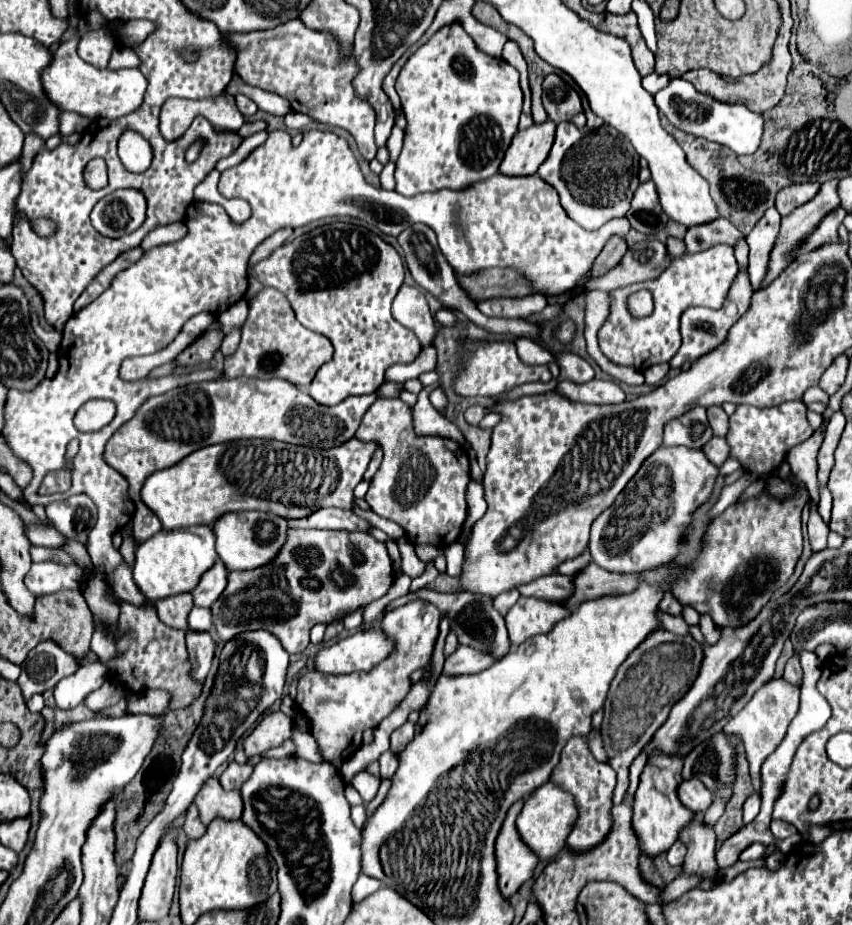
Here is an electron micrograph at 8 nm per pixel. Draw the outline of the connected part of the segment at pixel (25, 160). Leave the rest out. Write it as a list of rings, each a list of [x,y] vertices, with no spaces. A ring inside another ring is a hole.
[[[28,133],[24,139],[24,149],[22,149],[22,175],[26,175],[34,163],[34,157],[38,155],[38,151],[44,147],[44,139],[42,137],[34,137],[34,133]]]

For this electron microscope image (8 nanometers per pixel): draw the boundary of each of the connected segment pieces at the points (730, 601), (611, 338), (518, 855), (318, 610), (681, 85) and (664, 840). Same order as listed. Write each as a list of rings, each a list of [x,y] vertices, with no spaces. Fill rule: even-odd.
[[[804,489],[798,497],[788,501],[776,501],[760,493],[746,503],[734,503],[710,523],[696,561],[658,565],[656,569],[646,569],[642,573],[610,573],[590,563],[576,575],[578,593],[588,601],[634,593],[640,583],[650,583],[654,587],[662,585],[670,587],[680,603],[694,607],[698,613],[708,613],[718,627],[744,625],[758,615],[758,609],[762,609],[772,593],[792,575],[802,553],[800,513],[804,505]]]
[[[668,237],[666,249],[672,255],[672,263],[660,277],[610,291],[610,315],[598,332],[598,342],[602,353],[616,365],[644,371],[656,363],[670,361],[682,342],[680,318],[683,312],[691,306],[720,309],[726,299],[726,289],[738,273],[738,263],[730,245],[714,245],[700,253],[686,253],[688,249],[682,239]],[[640,289],[652,293],[654,310],[650,316],[636,319],[628,311],[627,298]]]
[[[516,801],[500,827],[496,837],[496,873],[498,873],[498,887],[502,897],[510,897],[518,891],[518,887],[532,877],[532,871],[538,863],[538,857],[528,853],[526,845],[518,833],[514,833],[514,819],[522,809],[522,801]]]
[[[288,529],[286,543],[270,563],[250,569],[228,573],[226,589],[220,599],[210,607],[212,623],[220,641],[230,641],[246,629],[272,631],[288,653],[302,653],[310,643],[310,629],[316,623],[330,625],[344,619],[360,605],[368,605],[386,595],[394,581],[392,561],[384,543],[360,531],[328,531],[328,529]]]
[[[674,79],[666,89],[658,91],[654,99],[656,99],[658,111],[670,121],[670,125],[674,125],[676,129],[684,133],[692,133],[696,137],[726,145],[736,155],[750,155],[760,145],[762,125],[764,125],[764,119],[760,113],[754,113],[740,103],[722,103],[708,93],[696,91],[696,87],[690,81]]]
[[[654,753],[650,755],[642,775],[640,775],[640,785],[638,791],[634,795],[634,817],[632,817],[632,827],[634,833],[640,841],[640,851],[644,855],[648,855],[650,859],[662,855],[666,849],[670,849],[670,845],[674,841],[678,841],[678,835],[682,829],[686,829],[692,819],[694,813],[690,809],[686,809],[676,795],[676,789],[682,781],[680,777],[682,771],[682,759],[680,757],[666,757],[666,753]]]

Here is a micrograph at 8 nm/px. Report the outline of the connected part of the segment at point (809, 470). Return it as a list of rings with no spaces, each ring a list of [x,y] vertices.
[[[816,431],[806,443],[794,447],[788,455],[786,455],[786,461],[790,465],[790,471],[808,487],[810,491],[810,497],[818,503],[818,479],[816,479],[816,471],[818,471],[818,461],[816,461],[816,455],[818,455],[818,449],[820,449],[820,443],[822,443],[824,435],[820,431]]]

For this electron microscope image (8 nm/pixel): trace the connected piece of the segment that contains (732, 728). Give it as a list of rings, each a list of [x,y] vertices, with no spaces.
[[[778,677],[770,679],[766,685],[762,685],[754,693],[754,697],[748,701],[748,705],[723,728],[726,734],[738,735],[742,739],[746,757],[749,761],[752,787],[754,787],[756,793],[760,793],[760,789],[762,789],[762,775],[760,775],[762,763],[780,745],[782,737],[786,735],[786,729],[788,729],[790,721],[794,719],[794,713],[798,711],[798,693],[800,693],[800,687],[786,683],[782,677],[780,679]]]

